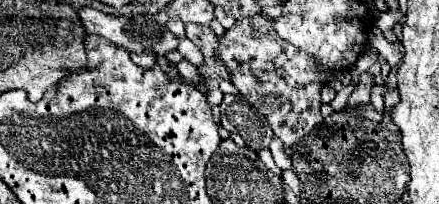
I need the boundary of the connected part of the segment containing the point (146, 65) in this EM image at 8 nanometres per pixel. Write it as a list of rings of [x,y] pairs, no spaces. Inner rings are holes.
[[[145,53],[145,55],[131,55],[131,61],[143,69],[153,69],[153,65],[157,63],[157,57],[153,53]]]

